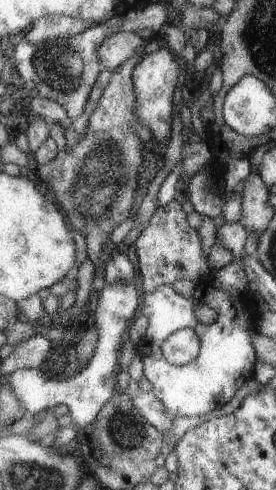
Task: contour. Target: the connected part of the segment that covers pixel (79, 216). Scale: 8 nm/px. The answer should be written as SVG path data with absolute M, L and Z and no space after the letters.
M142 53L135 55L112 73L103 97L91 113L89 129L85 131L85 134L79 136L79 141L73 147L68 149L68 146L65 145L55 159L39 169L43 181L47 181L53 189L55 198L53 200L57 203L59 211L63 211L67 217L67 227L72 233L75 231L85 237L87 257L93 266L99 265L99 262L102 261L105 251L103 246L107 240L109 241L111 231L131 216L133 199L137 193L137 175L139 175L139 167L143 163L143 151L141 151L143 145L141 145L141 139L135 134L141 119L139 119L138 111L139 101L135 97L134 91L134 71L142 59Z

